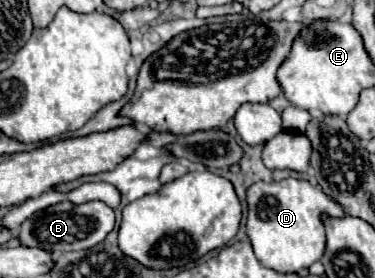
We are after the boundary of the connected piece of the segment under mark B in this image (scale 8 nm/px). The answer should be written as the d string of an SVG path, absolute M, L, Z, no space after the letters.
M59 202L51 208L45 208L37 212L35 216L27 218L19 228L19 240L25 246L37 246L51 252L71 252L71 250L87 250L99 244L99 240L105 240L105 236L115 228L115 212L99 202L83 202L83 204L71 204L71 202Z

